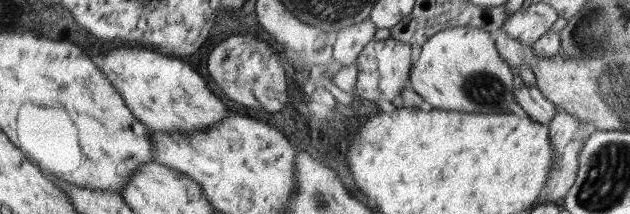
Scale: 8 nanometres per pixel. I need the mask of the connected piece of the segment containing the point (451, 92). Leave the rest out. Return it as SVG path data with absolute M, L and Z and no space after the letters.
M447 28L434 33L421 49L419 60L412 65L409 82L413 91L433 108L527 116L515 101L511 66L499 55L494 34L481 28Z

